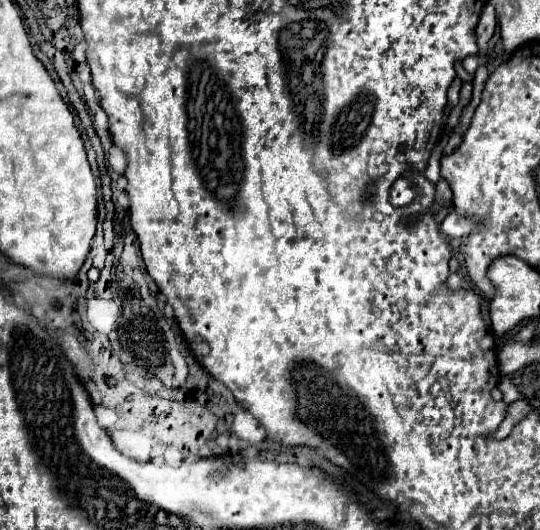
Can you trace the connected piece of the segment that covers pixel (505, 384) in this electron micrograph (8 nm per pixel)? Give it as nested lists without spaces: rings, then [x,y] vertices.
[[[502,376],[502,380],[498,382],[498,388],[502,390],[502,394],[504,394],[504,402],[506,404],[512,404],[512,402],[516,402],[518,398],[520,398],[520,390],[510,382],[510,378],[508,376]]]

